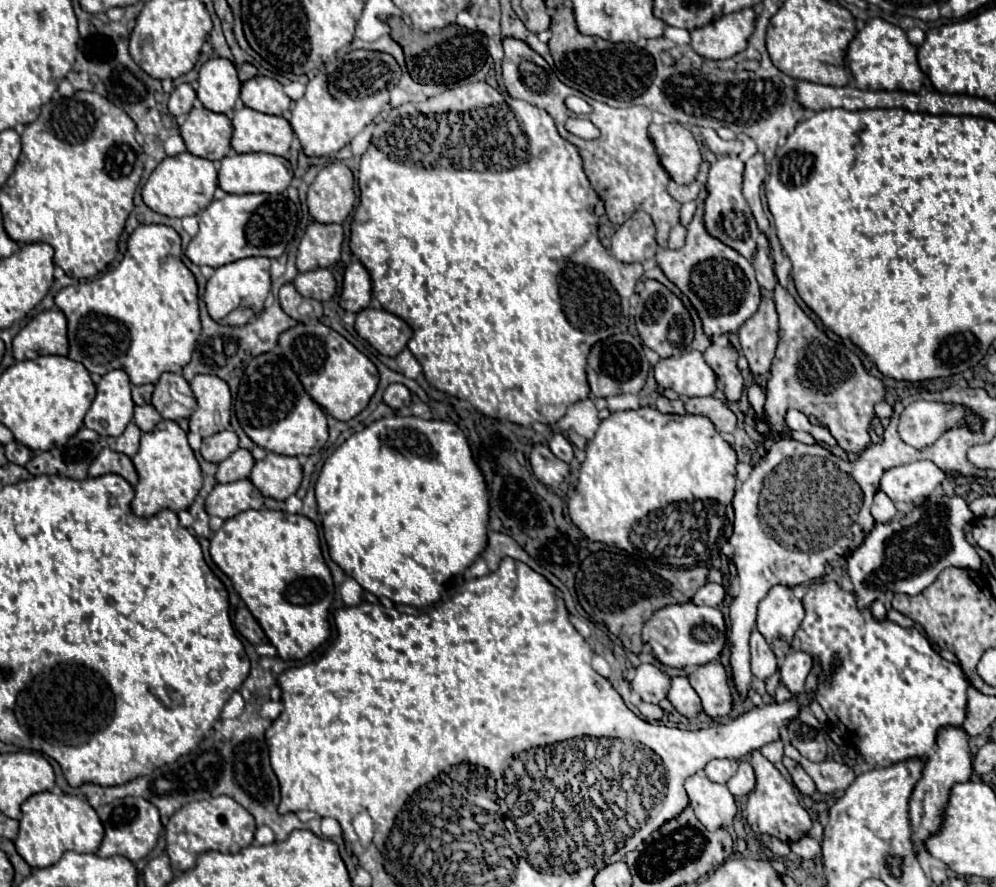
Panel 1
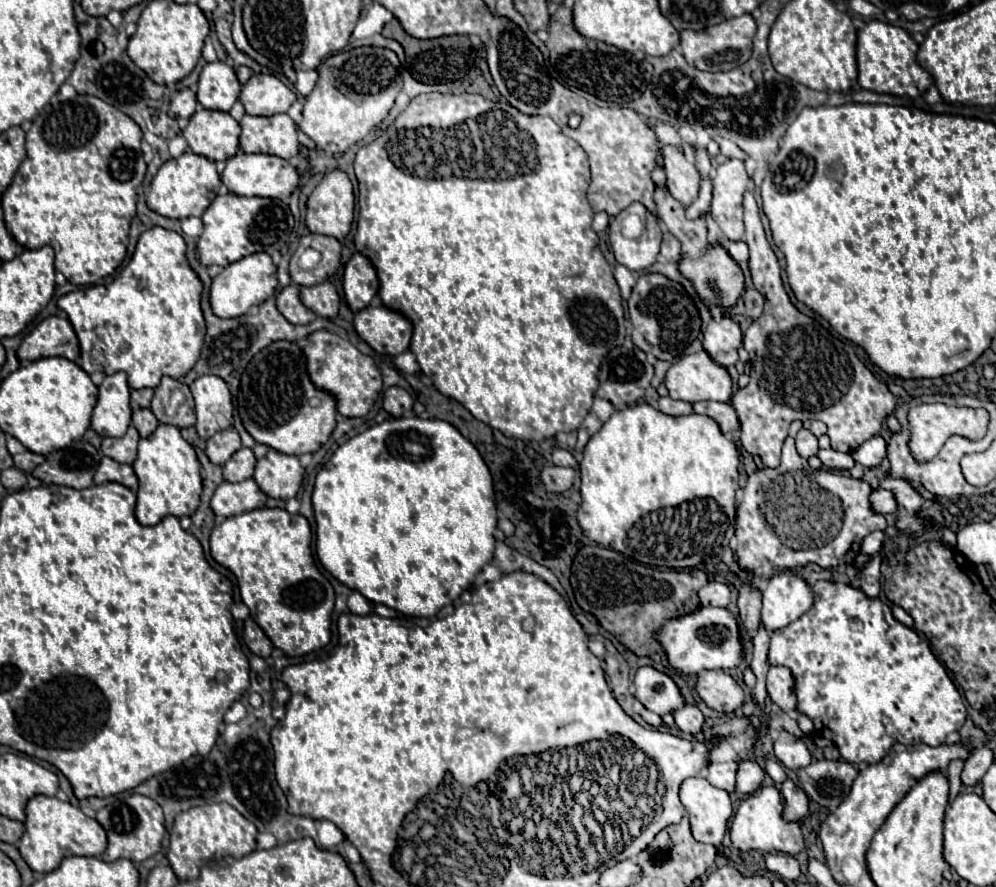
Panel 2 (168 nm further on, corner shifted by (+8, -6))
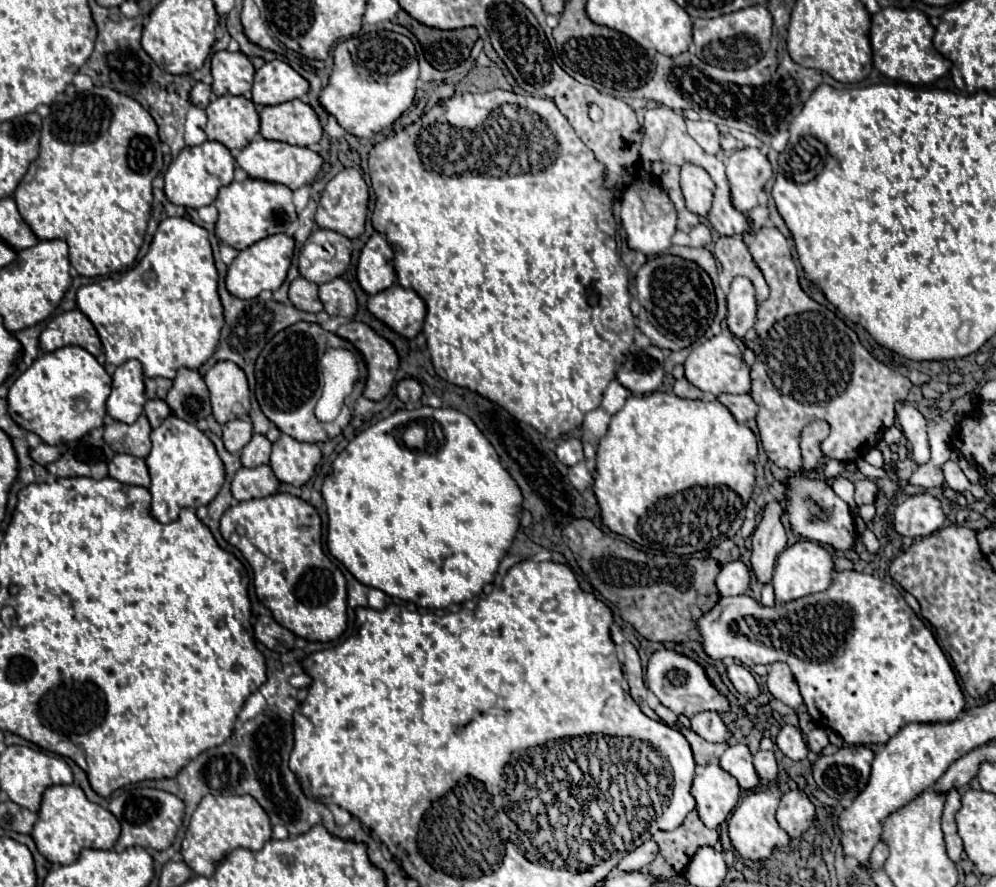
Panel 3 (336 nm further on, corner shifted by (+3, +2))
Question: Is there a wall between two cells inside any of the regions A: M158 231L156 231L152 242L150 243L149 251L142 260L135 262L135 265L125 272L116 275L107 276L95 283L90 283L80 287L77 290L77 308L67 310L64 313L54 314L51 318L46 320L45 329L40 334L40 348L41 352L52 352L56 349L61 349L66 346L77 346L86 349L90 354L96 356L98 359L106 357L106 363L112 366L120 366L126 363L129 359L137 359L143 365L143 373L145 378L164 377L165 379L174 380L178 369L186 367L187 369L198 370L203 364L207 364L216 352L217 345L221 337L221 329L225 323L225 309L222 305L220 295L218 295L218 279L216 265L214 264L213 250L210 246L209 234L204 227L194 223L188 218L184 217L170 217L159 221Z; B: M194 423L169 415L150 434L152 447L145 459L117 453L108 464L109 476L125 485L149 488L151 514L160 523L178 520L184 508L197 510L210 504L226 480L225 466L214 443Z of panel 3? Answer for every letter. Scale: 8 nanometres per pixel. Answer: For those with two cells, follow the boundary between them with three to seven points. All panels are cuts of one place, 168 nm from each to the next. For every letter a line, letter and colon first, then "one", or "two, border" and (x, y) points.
A: two, border (76, 308), (89, 320), (95, 329), (103, 354)
B: two, border (145, 459), (150, 477), (149, 488)

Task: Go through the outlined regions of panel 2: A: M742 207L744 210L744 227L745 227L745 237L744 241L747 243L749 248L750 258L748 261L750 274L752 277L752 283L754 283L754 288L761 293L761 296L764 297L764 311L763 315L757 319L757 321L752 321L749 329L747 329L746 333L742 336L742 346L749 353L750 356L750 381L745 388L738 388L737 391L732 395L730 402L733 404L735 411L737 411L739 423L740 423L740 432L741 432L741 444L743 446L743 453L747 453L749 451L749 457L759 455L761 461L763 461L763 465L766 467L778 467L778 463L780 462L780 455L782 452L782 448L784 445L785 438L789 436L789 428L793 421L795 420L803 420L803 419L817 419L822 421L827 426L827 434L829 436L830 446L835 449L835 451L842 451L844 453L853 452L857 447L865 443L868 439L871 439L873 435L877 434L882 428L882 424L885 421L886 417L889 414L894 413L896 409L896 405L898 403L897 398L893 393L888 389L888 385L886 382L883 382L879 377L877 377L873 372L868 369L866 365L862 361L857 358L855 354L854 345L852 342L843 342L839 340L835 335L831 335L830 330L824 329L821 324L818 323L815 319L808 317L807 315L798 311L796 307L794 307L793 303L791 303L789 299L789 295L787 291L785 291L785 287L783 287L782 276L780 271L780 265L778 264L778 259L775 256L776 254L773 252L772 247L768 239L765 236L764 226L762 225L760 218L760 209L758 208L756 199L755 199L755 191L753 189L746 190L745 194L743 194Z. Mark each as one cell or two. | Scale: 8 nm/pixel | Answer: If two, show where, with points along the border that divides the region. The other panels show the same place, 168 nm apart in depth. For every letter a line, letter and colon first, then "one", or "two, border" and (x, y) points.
A: one

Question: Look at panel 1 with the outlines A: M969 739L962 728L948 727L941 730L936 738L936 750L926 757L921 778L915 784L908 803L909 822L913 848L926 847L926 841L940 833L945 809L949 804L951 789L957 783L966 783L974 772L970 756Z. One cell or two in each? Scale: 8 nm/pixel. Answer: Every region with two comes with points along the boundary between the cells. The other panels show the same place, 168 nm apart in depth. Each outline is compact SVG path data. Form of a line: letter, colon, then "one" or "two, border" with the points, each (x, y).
A: one

